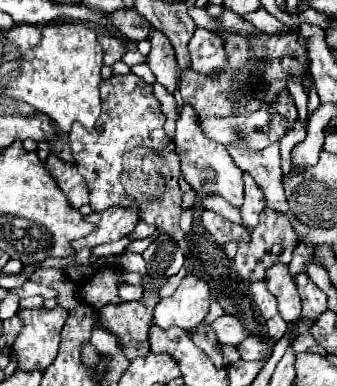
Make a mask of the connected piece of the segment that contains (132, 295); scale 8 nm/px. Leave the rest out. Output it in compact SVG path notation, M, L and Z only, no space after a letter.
M121 283L119 285L119 297L123 301L139 301L143 297L143 287L135 287L129 283Z

